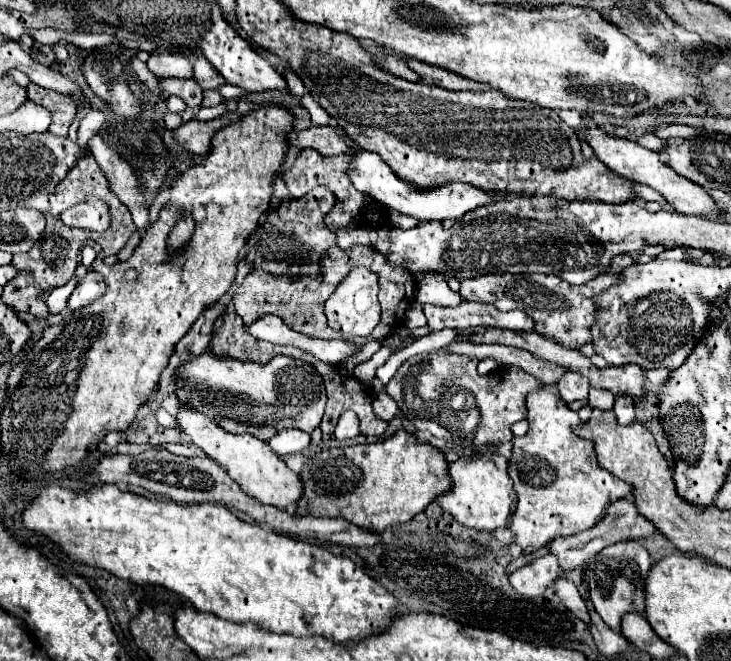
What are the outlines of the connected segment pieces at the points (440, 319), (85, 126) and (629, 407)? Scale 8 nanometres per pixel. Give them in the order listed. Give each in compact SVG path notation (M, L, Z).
M424 304L422 306L424 316L428 320L428 328L432 332L438 332L444 328L444 310L454 310L454 308L442 308L442 306L434 306L434 304Z
M90 108L88 114L80 120L80 130L78 130L78 144L88 146L88 140L94 136L94 132L98 132L104 122L106 122L106 110L102 108Z
M616 396L614 414L616 414L616 420L618 420L620 426L630 426L632 422L636 422L634 400L630 396Z

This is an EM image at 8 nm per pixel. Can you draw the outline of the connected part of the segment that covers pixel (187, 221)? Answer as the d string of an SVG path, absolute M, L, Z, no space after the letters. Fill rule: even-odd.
M190 216L182 218L182 220L172 228L172 232L170 232L170 240L168 240L170 250L176 252L176 250L190 238L192 230L194 230L194 222L192 222L192 218L190 218Z

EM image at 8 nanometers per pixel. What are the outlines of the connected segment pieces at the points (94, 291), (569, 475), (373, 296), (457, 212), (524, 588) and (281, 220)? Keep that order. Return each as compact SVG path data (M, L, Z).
M88 272L76 286L76 290L72 292L70 300L68 300L68 306L72 310L78 310L82 306L88 306L92 304L96 298L100 298L100 294L104 294L106 286L104 286L104 280L98 272Z
M554 384L536 394L528 394L526 408L530 430L524 436L514 437L508 464L518 494L510 530L516 534L516 544L526 554L532 554L556 536L570 536L596 526L610 502L630 496L634 488L598 466L594 442L574 434L574 428L582 426L582 422L578 414L562 402Z
M354 268L336 288L336 292L326 300L328 326L336 332L348 336L370 336L381 319L381 306L378 301L378 276L366 268Z
M360 150L358 154L352 156L350 162L350 180L356 186L356 190L360 190L362 194L370 196L372 200L384 204L386 208L392 208L396 212L414 216L418 220L446 220L446 218L462 218L466 212L490 204L494 200L506 200L506 196L510 196L510 192L488 192L488 190L478 190L476 186L470 186L466 182L448 182L442 186L434 186L434 188L416 188L412 182L406 182L402 178L398 178L388 164L378 158L378 154L374 152L366 152Z
M546 554L514 570L510 574L510 586L514 586L514 592L522 594L524 598L536 598L542 596L558 576L560 576L558 560L552 554Z
M316 186L304 198L284 200L274 212L264 218L254 234L246 238L246 264L256 270L266 270L270 274L282 274L288 278L320 276L320 258L336 246L336 234L326 228L324 214L330 212L336 198L326 190L326 186Z

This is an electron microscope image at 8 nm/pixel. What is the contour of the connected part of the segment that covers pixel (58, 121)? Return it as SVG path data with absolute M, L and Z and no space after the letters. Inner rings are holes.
M28 84L26 94L32 102L50 108L52 124L50 124L48 132L52 132L58 137L67 137L69 126L77 112L76 100L70 94L60 94L60 92L54 92L54 90L46 90L46 88L40 88L36 84Z

